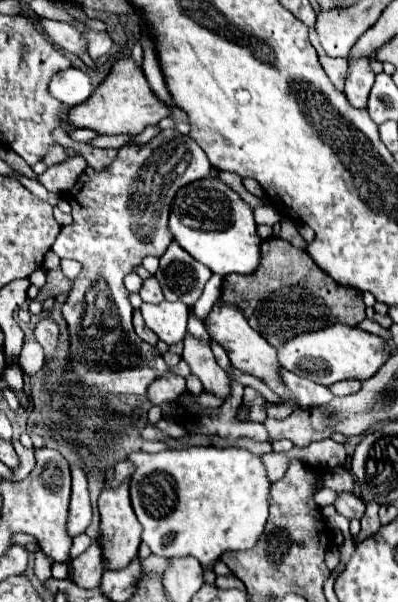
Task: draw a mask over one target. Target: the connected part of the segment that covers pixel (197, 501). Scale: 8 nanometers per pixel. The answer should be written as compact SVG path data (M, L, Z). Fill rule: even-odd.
M190 447L190 449L166 449L160 453L134 451L128 461L136 467L130 479L130 499L134 513L142 525L142 541L160 557L196 557L202 567L212 565L224 551L250 549L264 531L268 517L268 493L270 481L266 477L264 463L258 455L240 447Z

